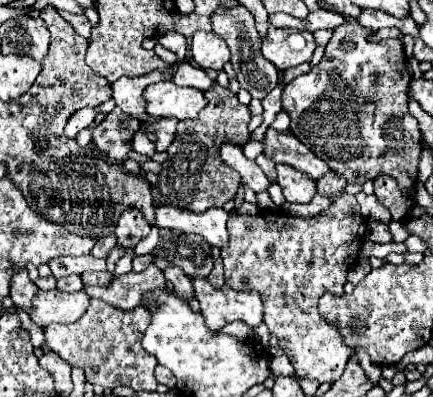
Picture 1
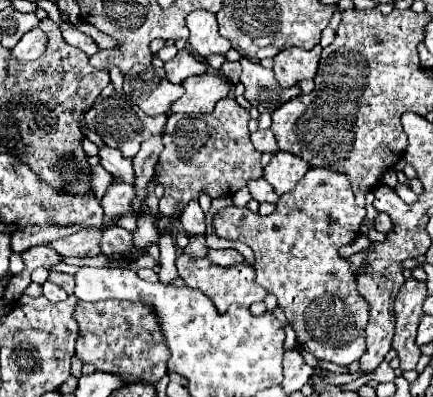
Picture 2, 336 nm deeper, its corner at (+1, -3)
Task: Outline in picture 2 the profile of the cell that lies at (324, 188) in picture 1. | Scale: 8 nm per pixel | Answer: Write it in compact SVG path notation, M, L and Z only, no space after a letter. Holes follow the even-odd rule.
M310 167L308 173L298 181L294 191L280 197L278 207L272 215L262 217L248 211L248 207L226 207L214 215L214 233L230 241L246 243L256 255L256 283L278 297L278 305L284 309L288 323L296 331L300 345L310 351L316 359L324 359L336 365L350 365L366 353L364 327L370 317L368 303L356 291L356 279L350 273L346 259L338 255L338 247L352 243L360 233L360 223L366 217L366 209L354 203L354 193L346 175L330 169Z

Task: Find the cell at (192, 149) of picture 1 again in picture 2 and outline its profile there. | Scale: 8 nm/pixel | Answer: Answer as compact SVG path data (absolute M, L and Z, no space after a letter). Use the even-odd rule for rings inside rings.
M226 97L216 103L216 109L208 115L168 115L162 131L164 151L158 161L158 181L164 185L160 199L162 217L184 211L190 199L198 199L204 191L210 197L236 193L246 187L248 181L262 177L260 153L254 151L248 131L250 113L234 99Z

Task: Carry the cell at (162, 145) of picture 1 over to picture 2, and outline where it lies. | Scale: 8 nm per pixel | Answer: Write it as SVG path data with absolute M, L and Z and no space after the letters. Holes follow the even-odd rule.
M108 97L108 99L98 99L94 103L94 107L90 107L90 111L86 111L84 121L86 121L86 127L96 131L108 147L114 147L114 149L122 151L124 157L134 157L138 153L142 141L162 133L162 129L166 125L166 115L150 117L150 115L142 113L138 109L138 105L134 105L130 101L124 101L122 97Z

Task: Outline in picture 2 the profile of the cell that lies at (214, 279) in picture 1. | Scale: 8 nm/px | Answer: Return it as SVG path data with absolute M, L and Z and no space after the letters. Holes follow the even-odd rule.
M210 249L206 257L208 257L212 263L222 265L222 267L230 267L230 265L234 265L234 263L244 261L244 257L242 257L238 251L234 251L234 249L226 249L226 251L214 251L214 249Z

